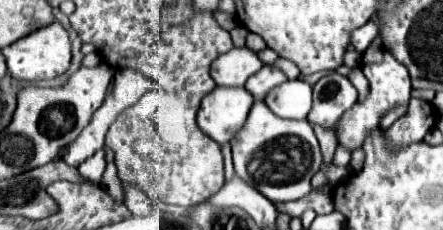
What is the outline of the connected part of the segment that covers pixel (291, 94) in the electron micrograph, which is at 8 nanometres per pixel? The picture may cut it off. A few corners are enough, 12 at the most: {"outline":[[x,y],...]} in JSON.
{"outline":[[300,78],[274,88],[264,102],[280,118],[306,120],[312,86]]}

